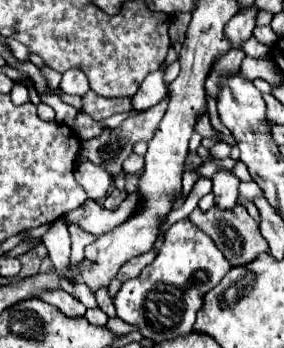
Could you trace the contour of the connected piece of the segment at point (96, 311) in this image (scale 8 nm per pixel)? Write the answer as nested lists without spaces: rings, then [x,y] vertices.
[[[89,308],[85,312],[85,318],[91,322],[91,324],[97,324],[97,326],[105,326],[107,324],[107,314],[101,310],[101,308]]]

